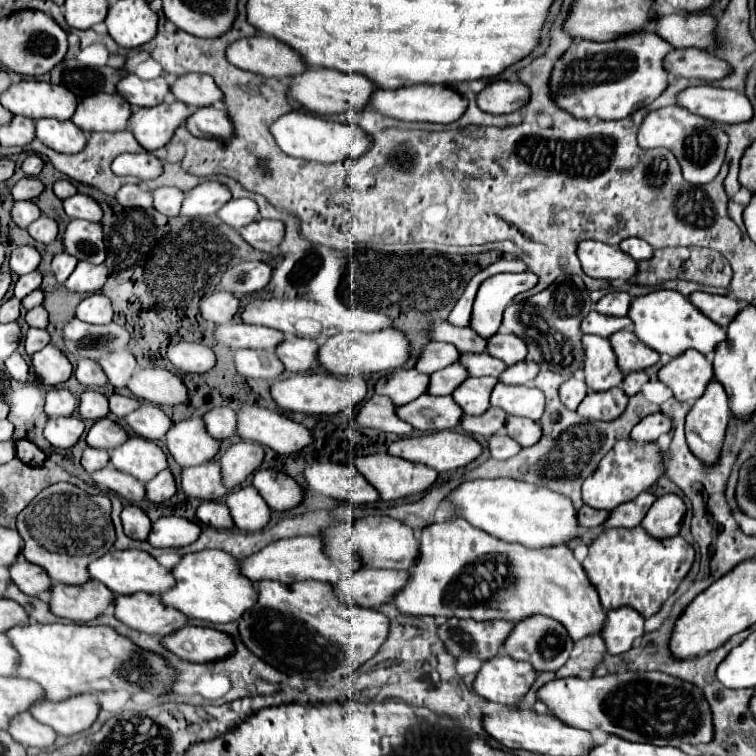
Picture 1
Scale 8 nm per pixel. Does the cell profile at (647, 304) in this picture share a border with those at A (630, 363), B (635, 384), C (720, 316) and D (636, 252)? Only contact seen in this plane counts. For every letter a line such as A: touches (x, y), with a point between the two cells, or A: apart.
A: touches (647, 345)
B: apart
C: touches (704, 314)
D: apart

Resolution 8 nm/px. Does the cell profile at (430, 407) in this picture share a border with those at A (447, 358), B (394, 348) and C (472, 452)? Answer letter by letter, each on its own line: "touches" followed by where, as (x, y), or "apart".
A: apart
B: apart
C: touches (436, 430)

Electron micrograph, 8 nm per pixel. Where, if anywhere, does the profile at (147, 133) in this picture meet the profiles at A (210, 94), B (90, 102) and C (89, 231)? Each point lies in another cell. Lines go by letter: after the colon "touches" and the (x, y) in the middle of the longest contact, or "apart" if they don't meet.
A: touches (182, 101)
B: touches (130, 118)
C: apart

